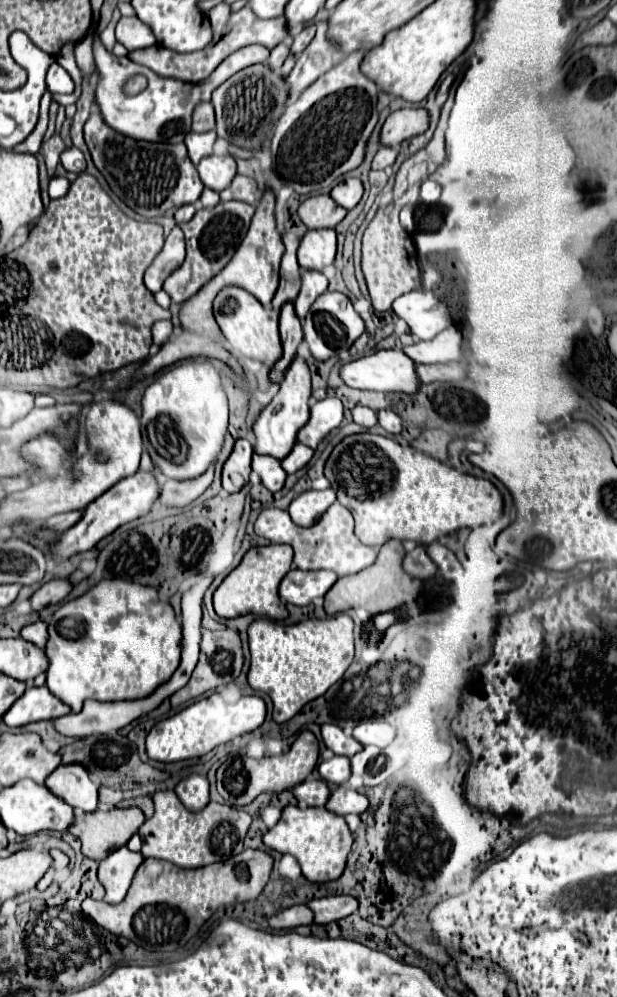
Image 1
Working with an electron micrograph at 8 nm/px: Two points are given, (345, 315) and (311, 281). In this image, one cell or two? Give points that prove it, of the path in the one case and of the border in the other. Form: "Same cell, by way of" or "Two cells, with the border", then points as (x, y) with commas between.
Two cells, with the border (301, 320), (304, 320), (305, 314), (311, 309), (312, 303), (322, 293), (325, 293), (327, 290), (331, 288)

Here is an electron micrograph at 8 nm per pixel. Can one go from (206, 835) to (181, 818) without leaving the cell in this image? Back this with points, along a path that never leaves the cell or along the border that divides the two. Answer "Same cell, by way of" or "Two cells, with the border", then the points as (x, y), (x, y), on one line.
Same cell, by way of (190, 831)

